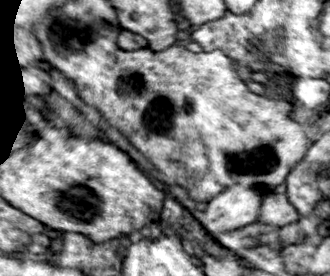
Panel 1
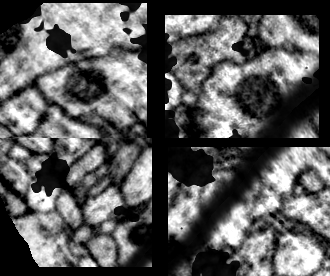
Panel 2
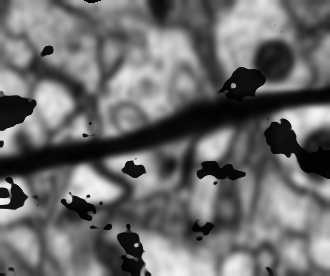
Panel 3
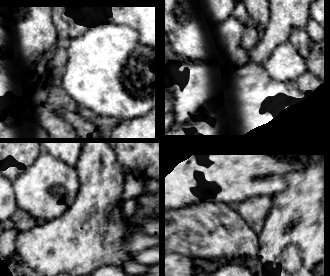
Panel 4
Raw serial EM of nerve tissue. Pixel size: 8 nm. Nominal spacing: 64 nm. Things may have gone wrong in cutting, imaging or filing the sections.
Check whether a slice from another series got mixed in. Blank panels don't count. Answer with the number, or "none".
none

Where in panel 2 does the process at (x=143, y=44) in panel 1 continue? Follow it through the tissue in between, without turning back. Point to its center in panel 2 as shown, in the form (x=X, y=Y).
(x=311, y=183)

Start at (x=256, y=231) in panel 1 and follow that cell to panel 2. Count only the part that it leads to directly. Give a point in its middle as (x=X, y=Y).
(x=120, y=167)

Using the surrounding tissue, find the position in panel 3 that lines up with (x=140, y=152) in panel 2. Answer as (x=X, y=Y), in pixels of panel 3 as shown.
(x=236, y=139)

